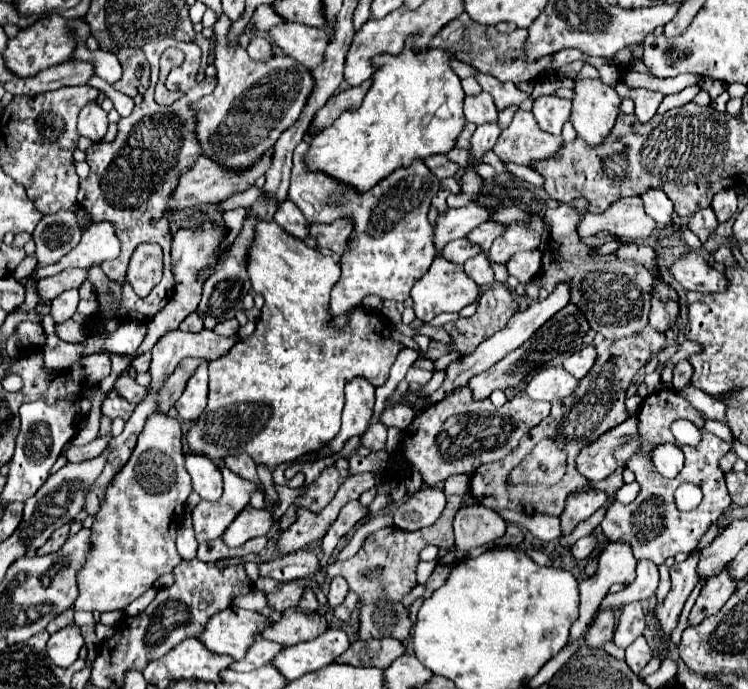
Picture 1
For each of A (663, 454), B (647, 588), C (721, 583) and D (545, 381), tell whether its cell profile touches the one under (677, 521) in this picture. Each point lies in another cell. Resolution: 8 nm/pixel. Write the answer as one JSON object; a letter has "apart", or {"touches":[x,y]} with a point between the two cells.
{"A":{"touches":[683,464]},"B":{"touches":[649,559]},"C":"apart","D":"apart"}

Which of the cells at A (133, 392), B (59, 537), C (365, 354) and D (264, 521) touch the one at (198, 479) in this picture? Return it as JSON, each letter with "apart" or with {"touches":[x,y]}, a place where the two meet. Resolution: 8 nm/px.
{"A":"apart","B":"apart","C":{"touches":[206,456]},"D":"apart"}

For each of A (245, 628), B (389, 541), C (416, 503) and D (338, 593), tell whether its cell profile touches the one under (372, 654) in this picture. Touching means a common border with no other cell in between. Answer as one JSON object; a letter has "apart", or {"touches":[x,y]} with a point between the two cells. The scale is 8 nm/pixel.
{"A":"apart","B":{"touches":[381,637]},"C":"apart","D":"apart"}

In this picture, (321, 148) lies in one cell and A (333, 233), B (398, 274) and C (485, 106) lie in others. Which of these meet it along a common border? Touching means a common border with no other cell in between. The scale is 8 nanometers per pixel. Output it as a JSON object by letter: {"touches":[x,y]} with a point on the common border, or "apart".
{"A":"apart","B":{"touches":[345,184]},"C":{"touches":[462,109]}}

